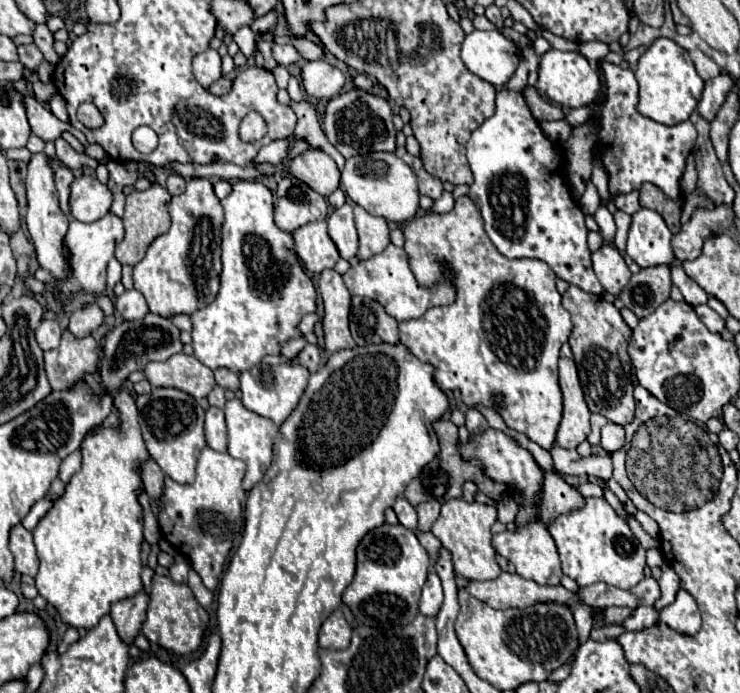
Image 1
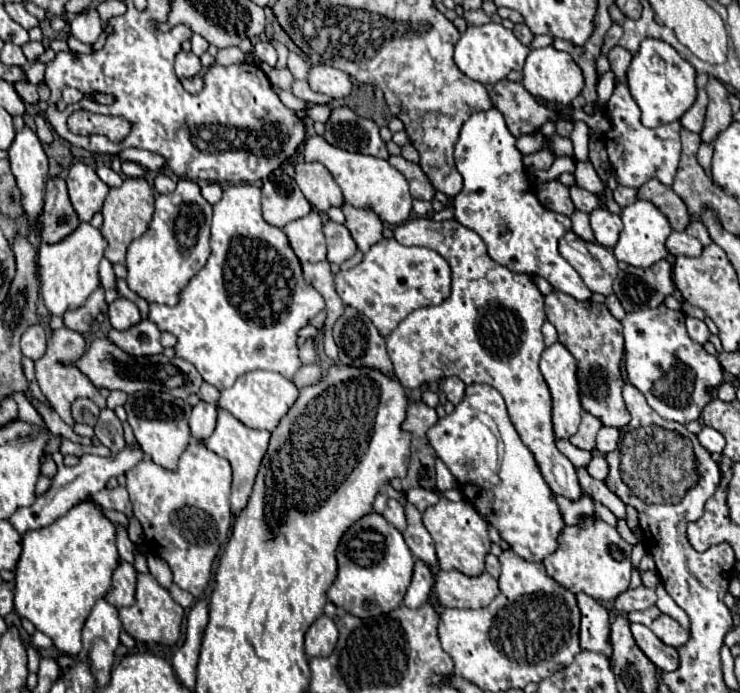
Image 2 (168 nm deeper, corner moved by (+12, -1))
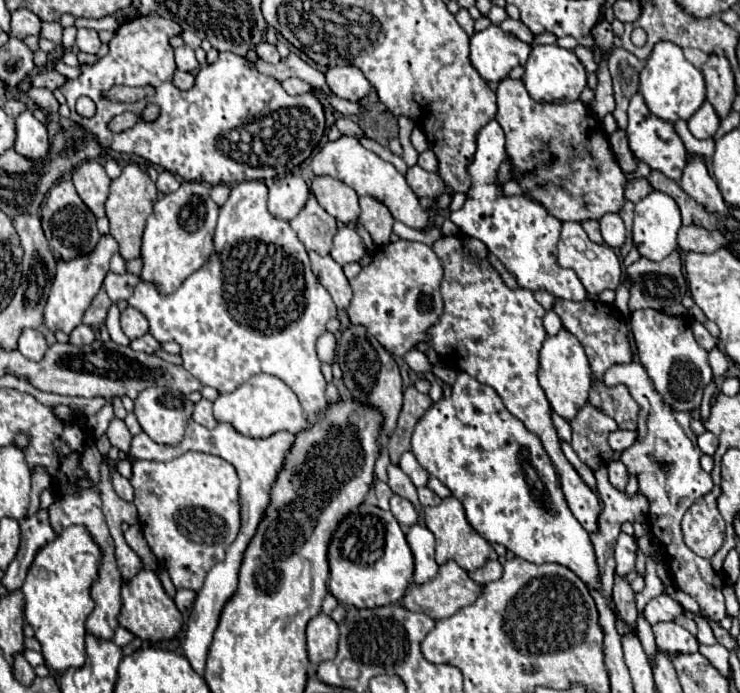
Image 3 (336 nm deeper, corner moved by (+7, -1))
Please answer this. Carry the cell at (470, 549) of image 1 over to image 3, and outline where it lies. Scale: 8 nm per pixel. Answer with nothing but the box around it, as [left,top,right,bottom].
[425,496,497,572]

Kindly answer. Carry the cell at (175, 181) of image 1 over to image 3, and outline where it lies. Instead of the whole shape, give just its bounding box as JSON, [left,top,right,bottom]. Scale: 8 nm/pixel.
[157,172,181,194]

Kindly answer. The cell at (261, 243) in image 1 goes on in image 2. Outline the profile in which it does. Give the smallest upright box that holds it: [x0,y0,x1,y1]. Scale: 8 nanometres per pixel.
[148,184,324,390]

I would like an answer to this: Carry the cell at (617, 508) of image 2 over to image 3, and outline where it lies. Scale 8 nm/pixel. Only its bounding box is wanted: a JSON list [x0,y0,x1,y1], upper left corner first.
[561,442,597,488]

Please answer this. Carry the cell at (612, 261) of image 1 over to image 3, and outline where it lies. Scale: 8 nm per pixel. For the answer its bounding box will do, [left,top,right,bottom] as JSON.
[559,222,623,294]

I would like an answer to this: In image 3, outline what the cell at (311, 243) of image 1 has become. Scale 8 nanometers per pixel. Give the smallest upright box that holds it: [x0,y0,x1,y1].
[289,196,337,256]

